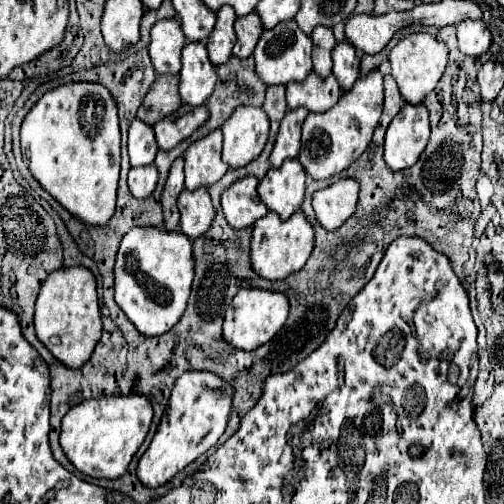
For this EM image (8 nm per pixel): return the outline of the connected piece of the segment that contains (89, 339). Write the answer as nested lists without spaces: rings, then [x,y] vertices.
[[[62,267],[50,273],[50,277],[42,283],[42,289],[36,301],[34,327],[36,327],[36,337],[66,367],[80,369],[90,359],[102,333],[96,279],[90,273],[90,269]]]

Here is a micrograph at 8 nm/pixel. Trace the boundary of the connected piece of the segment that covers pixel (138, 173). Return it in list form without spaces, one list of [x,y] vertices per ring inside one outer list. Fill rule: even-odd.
[[[144,165],[144,167],[134,167],[128,173],[128,187],[130,193],[138,199],[150,197],[158,181],[158,169],[154,165]]]

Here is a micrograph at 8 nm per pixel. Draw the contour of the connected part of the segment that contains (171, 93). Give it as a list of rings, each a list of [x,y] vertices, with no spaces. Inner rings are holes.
[[[158,75],[138,109],[138,119],[146,125],[154,125],[160,119],[172,115],[180,105],[182,101],[178,95],[178,77]]]

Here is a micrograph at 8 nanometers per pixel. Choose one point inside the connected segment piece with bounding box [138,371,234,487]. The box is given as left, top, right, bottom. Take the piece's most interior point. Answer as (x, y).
(200, 404)

